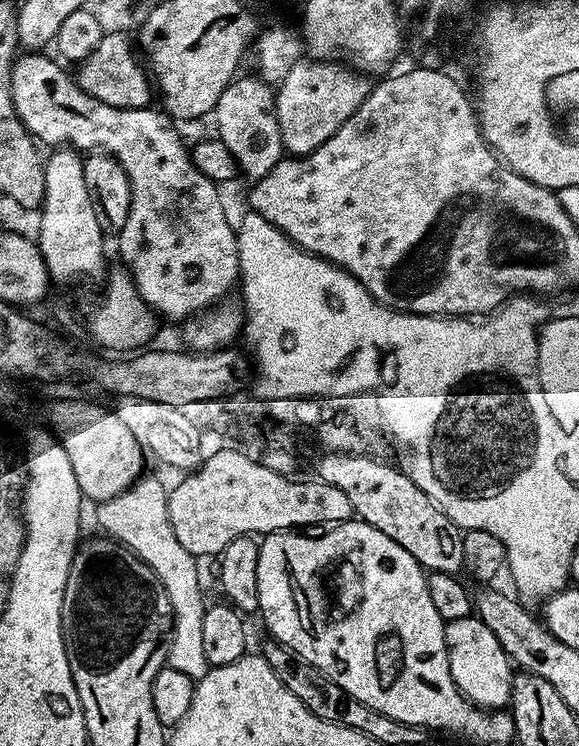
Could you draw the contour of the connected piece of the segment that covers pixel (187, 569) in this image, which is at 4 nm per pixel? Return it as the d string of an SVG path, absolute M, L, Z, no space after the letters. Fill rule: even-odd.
M145 475L136 481L131 488L118 494L112 500L103 501L100 508L100 524L111 539L125 544L135 556L142 558L146 566L158 574L162 586L172 603L174 627L172 643L168 649L168 664L174 670L182 670L194 682L206 675L210 665L206 662L206 649L202 646L202 618L206 599L200 593L200 572L196 569L197 557L191 556L174 538L168 513L169 489L154 477Z

